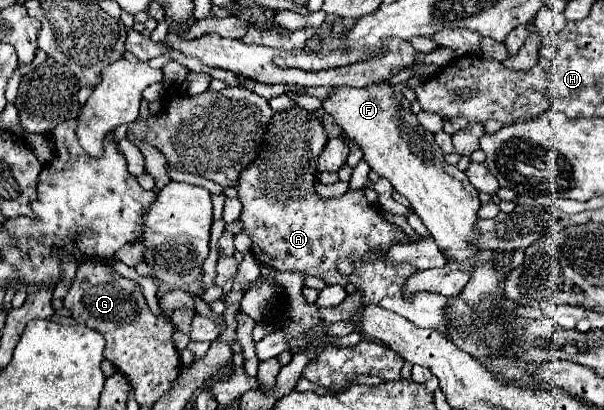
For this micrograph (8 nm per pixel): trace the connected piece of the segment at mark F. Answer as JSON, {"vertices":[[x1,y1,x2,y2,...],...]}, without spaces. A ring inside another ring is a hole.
{"vertices":[[389,82,369,84,369,88,333,88,333,92,321,100,321,108,339,124,347,138,351,138,361,150,363,160,373,172,387,178,395,192,411,202,413,212,429,228,437,246,451,256,451,262,463,262,475,256,479,250,471,244,475,238,477,210,481,206,477,190,469,184,465,172,445,162,445,154,437,146,431,132,427,132,403,94,397,94]]}

